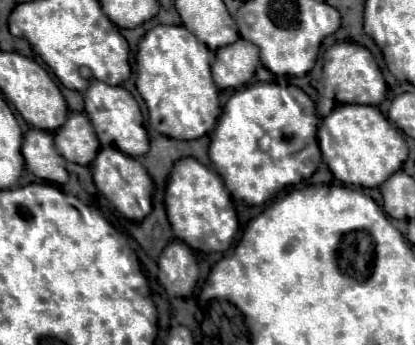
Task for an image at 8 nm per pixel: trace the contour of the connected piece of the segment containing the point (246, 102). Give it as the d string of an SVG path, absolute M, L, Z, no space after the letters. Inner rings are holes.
M259 81L243 86L227 101L210 135L211 166L225 179L225 187L233 199L245 201L247 205L263 205L287 185L301 183L315 173L321 163L318 123L315 103L295 85ZM311 133L315 133L312 139ZM263 135L271 139L265 151L259 149Z

